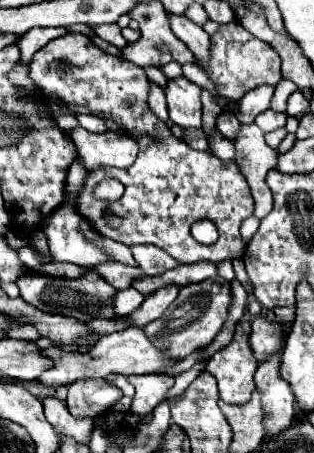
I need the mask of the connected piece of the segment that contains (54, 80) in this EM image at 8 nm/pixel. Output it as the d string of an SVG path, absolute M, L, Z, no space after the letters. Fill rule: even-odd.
M68 33L50 41L43 50L34 54L29 64L29 76L46 99L67 88L61 98L67 108L93 112L91 104L97 104L97 116L107 122L107 130L127 134L139 144L139 156L131 168L93 168L87 172L83 190L79 190L79 198L75 200L77 210L101 236L127 246L153 244L173 256L179 264L199 260L221 262L243 256L245 244L239 234L239 226L253 214L253 196L245 176L235 162L223 162L211 152L193 150L189 144L173 136L171 128L147 106L149 80L139 66L101 52L89 36ZM103 178L117 178L125 184L125 194L119 202L101 202L93 198L93 188ZM107 212L121 218L119 228L107 226L103 220ZM203 218L211 220L219 230L219 240L211 246L195 242L189 232L191 224Z

